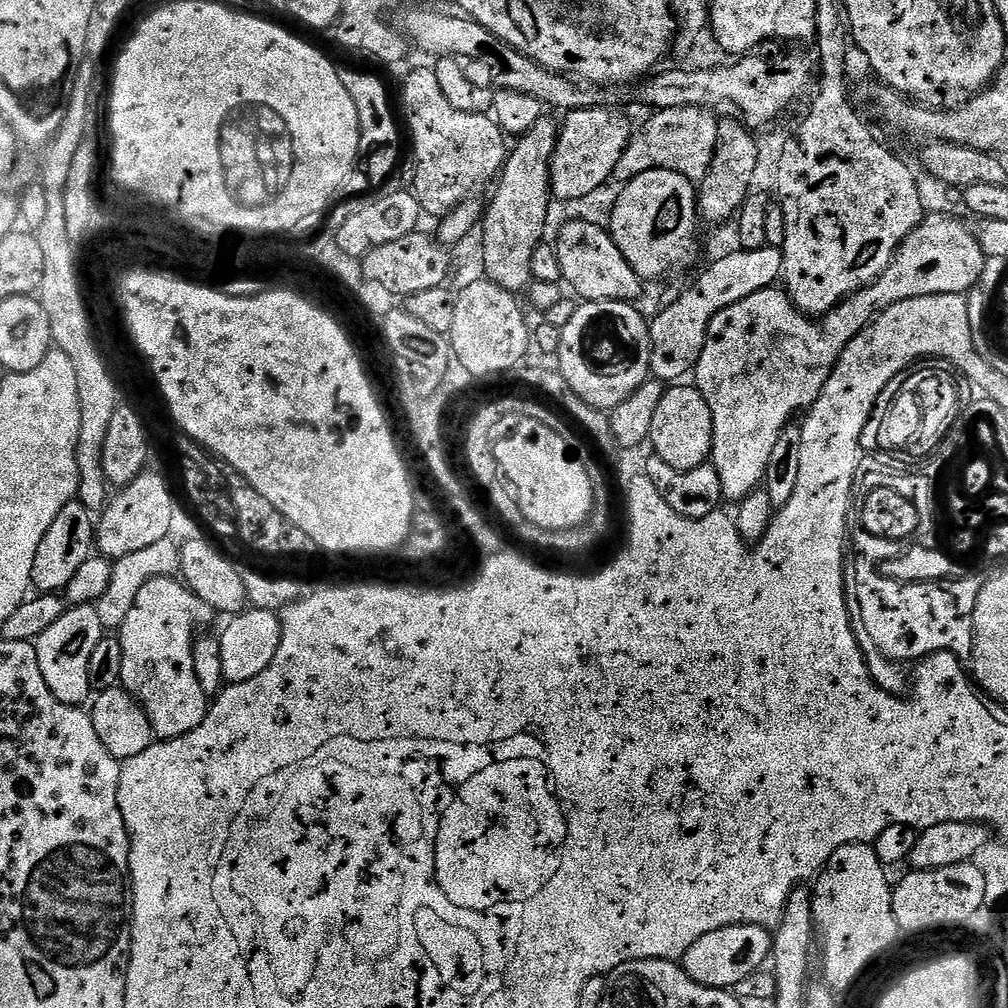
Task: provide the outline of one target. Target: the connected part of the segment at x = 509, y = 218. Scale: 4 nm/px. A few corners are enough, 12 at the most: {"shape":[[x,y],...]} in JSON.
{"shape":[[557,121],[511,145],[482,216],[486,277],[532,283]]}

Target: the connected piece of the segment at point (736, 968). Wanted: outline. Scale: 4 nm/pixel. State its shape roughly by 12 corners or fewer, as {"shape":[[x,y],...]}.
{"shape":[[753,924],[710,930],[682,967],[732,990],[769,963],[773,933]]}

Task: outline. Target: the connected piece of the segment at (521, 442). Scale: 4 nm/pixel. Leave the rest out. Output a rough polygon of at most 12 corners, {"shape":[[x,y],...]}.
{"shape":[[525,418],[492,452],[523,519],[579,529],[593,508],[582,460]]}

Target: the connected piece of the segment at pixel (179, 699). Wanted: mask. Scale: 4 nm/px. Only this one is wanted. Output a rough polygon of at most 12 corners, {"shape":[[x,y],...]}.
{"shape":[[179,579],[142,586],[118,629],[120,684],[153,737],[190,734],[210,697],[194,641],[214,613]]}

